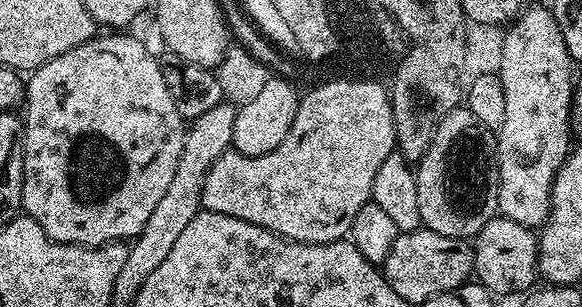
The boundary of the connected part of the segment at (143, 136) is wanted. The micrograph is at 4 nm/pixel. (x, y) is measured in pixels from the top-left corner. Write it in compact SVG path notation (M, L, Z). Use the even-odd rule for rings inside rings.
M105 33L105 36L94 37L83 45L75 45L67 49L67 53L59 53L42 67L36 67L28 76L23 96L23 126L25 135L21 138L23 145L23 197L21 205L24 214L30 215L39 225L43 225L43 233L56 243L74 243L80 247L103 247L106 243L132 241L140 235L147 225L147 220L159 205L163 193L167 193L172 179L175 177L175 165L179 165L179 157L183 153L186 128L179 109L175 109L175 101L171 101L171 92L167 90L167 81L163 81L161 60L149 52L149 47L141 39L129 33Z

